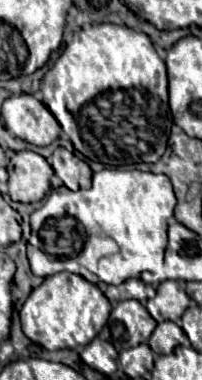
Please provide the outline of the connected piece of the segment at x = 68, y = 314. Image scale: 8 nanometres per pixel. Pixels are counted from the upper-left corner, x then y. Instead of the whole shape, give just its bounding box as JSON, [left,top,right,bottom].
[19,272,111,350]

